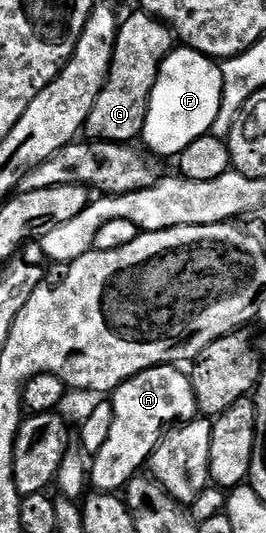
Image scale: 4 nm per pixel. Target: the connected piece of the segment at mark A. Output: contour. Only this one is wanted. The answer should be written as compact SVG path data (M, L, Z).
M179 366L151 367L130 377L111 392L114 425L106 445L90 459L90 483L96 491L123 492L128 482L145 470L164 432L181 421L197 418L196 397L191 378Z

